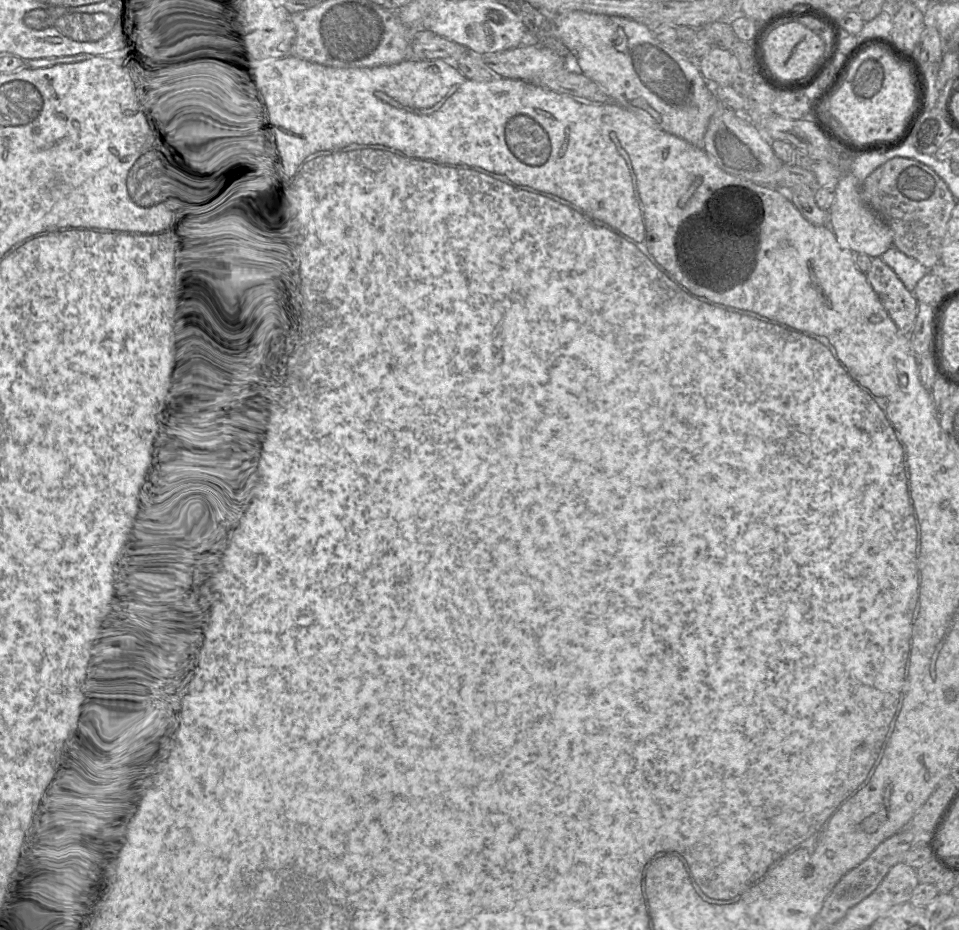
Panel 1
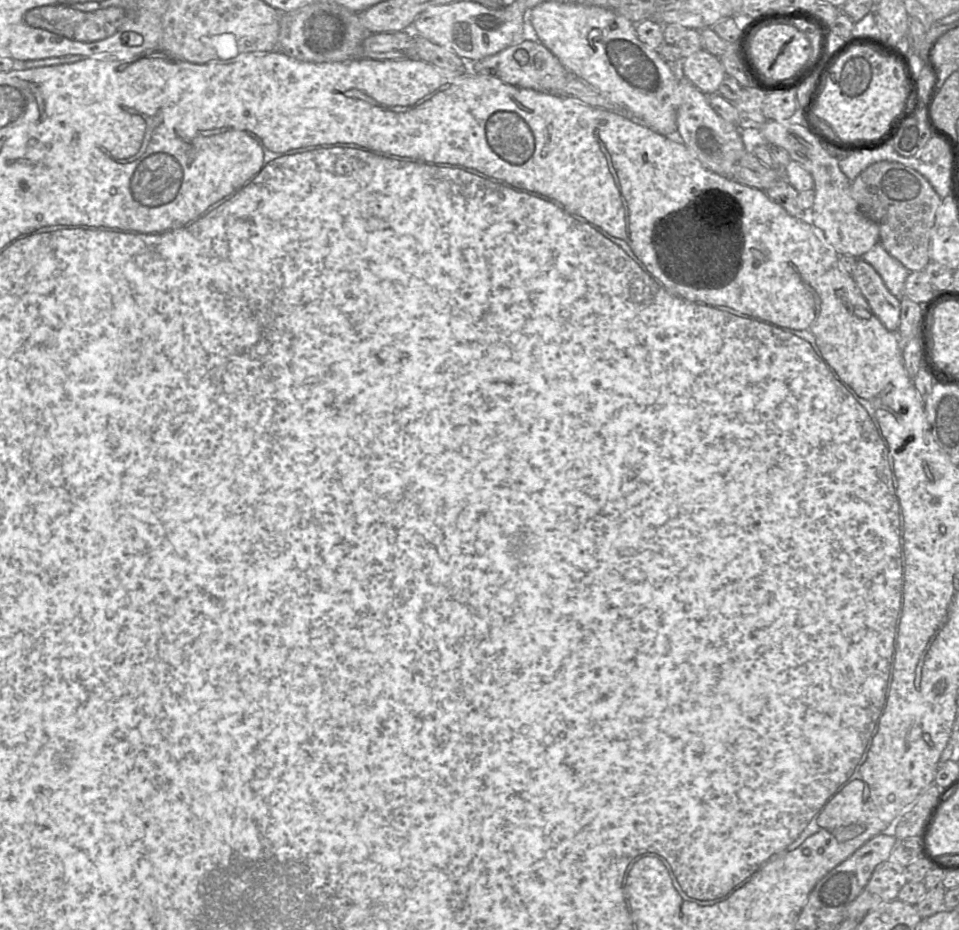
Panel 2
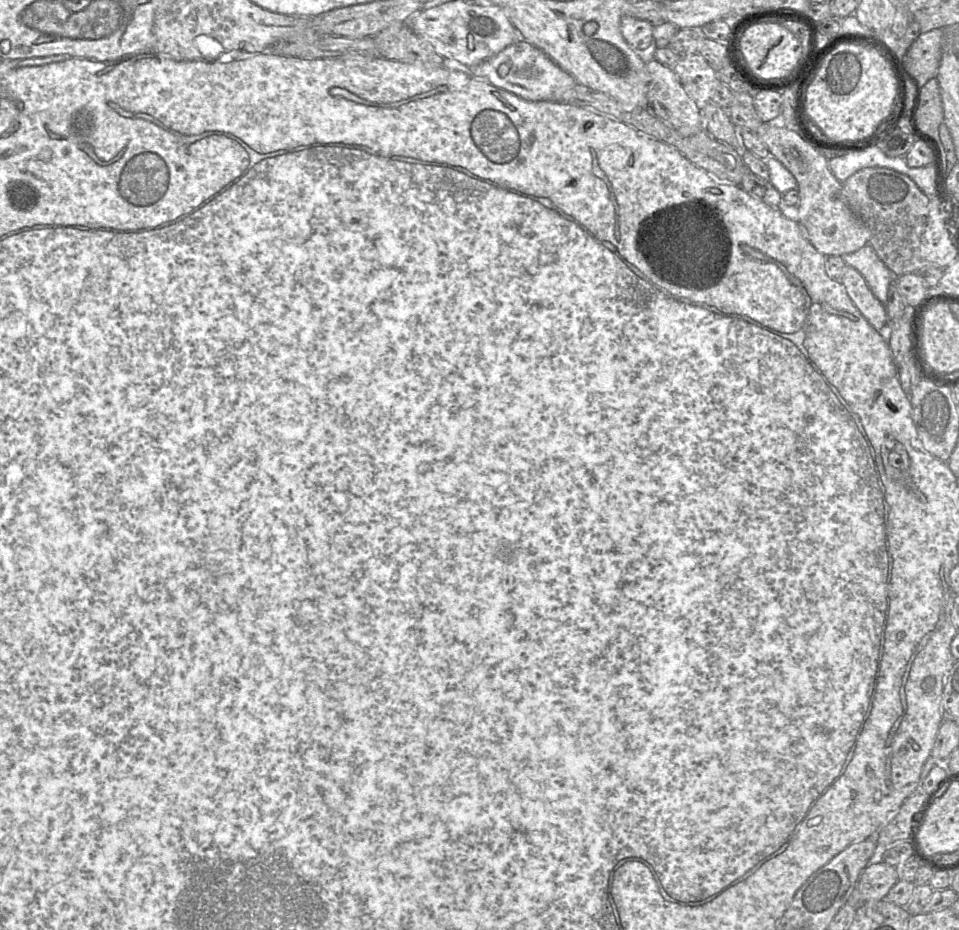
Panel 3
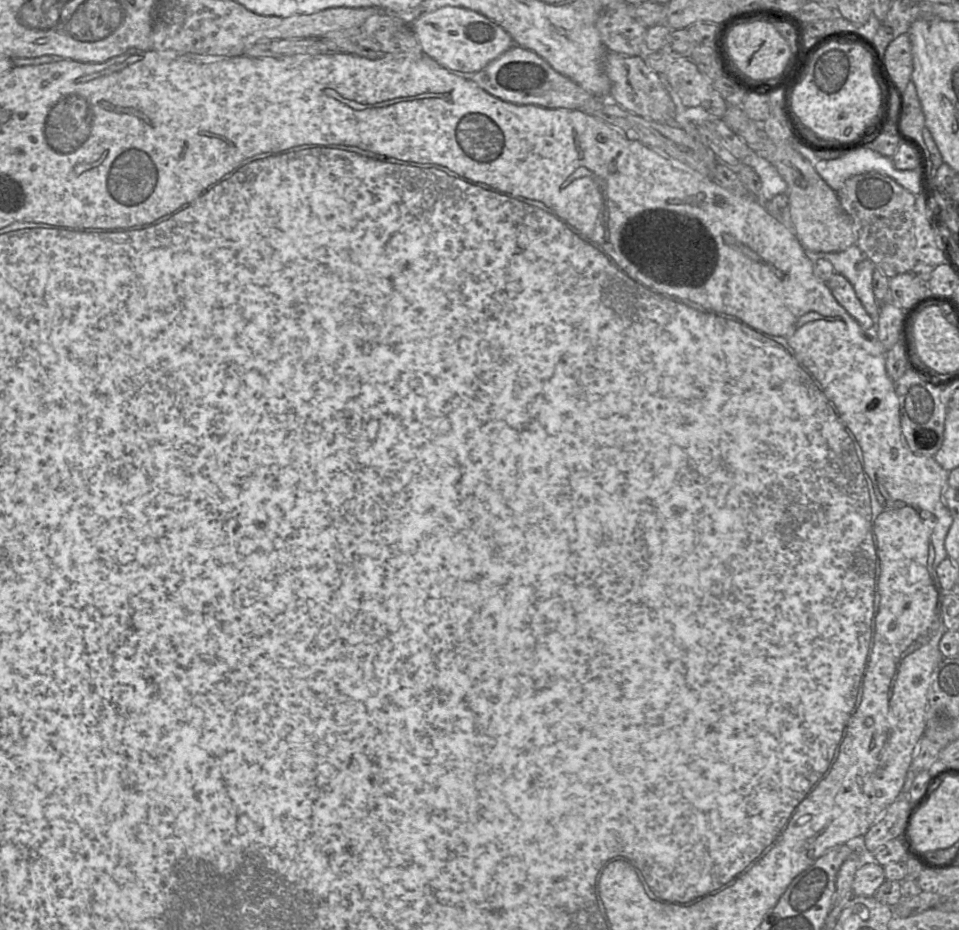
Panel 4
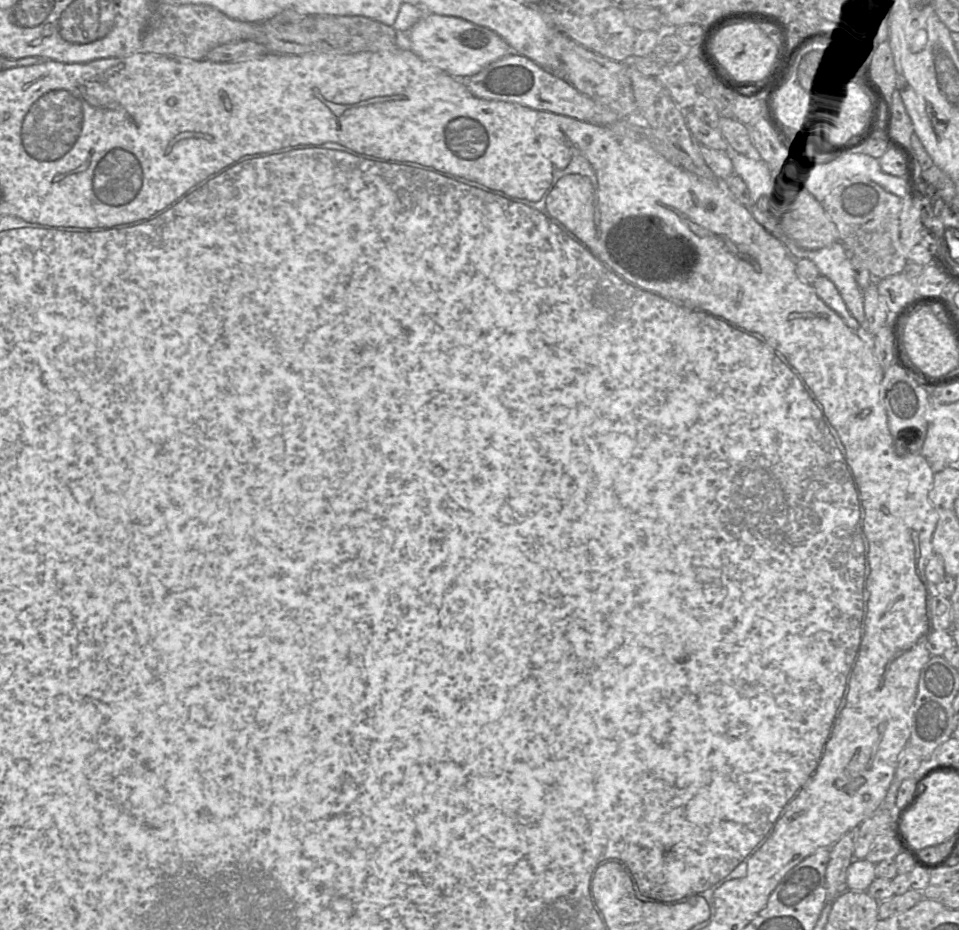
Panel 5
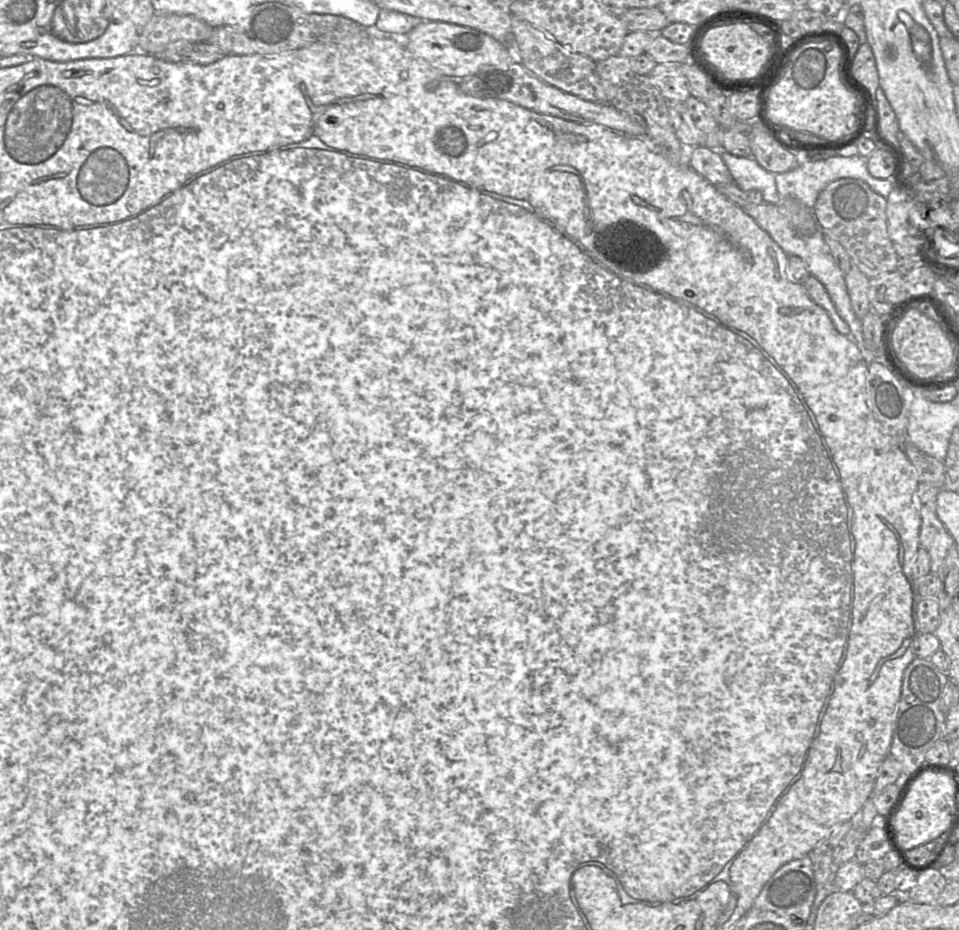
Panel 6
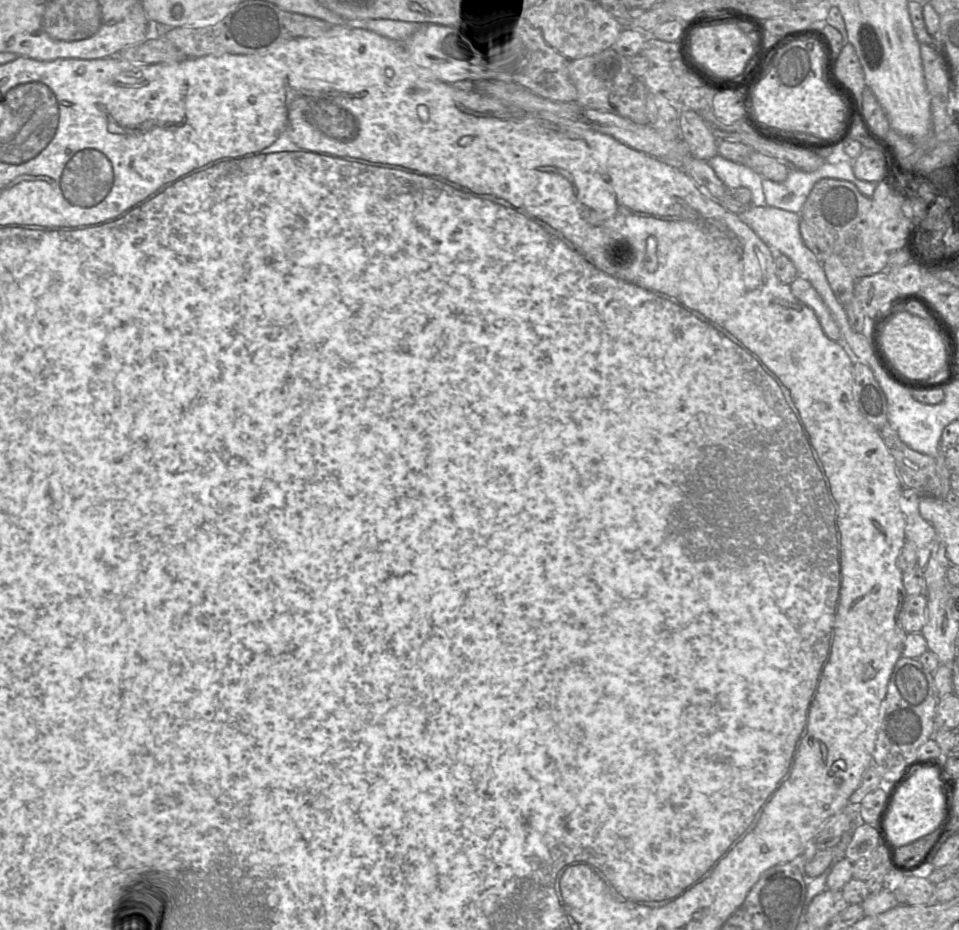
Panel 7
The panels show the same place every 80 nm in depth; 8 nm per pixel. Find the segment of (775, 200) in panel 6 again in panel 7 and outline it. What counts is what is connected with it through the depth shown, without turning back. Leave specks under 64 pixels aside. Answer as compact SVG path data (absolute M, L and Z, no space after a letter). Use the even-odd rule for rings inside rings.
M716 154L708 164L729 189L747 188L753 195L753 205L766 206L763 193L763 177L746 165L732 162Z

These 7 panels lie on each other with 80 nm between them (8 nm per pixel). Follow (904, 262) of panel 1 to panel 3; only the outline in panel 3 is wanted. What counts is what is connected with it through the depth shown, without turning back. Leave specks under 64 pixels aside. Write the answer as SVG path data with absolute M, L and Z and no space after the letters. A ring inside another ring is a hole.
M866 245L856 252L842 255L841 258L847 266L861 273L875 297L885 304L889 288L898 277L878 257L875 250Z

